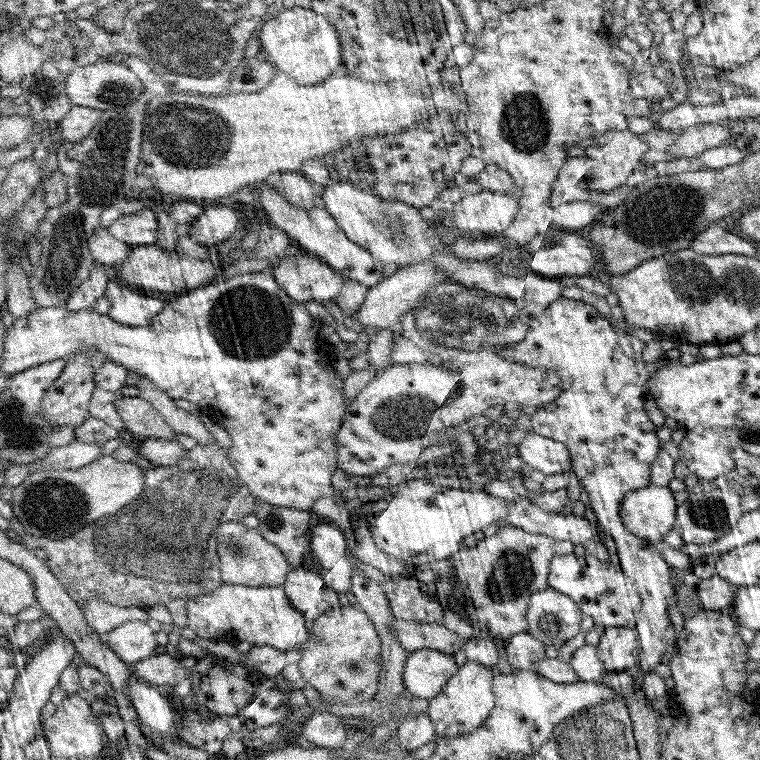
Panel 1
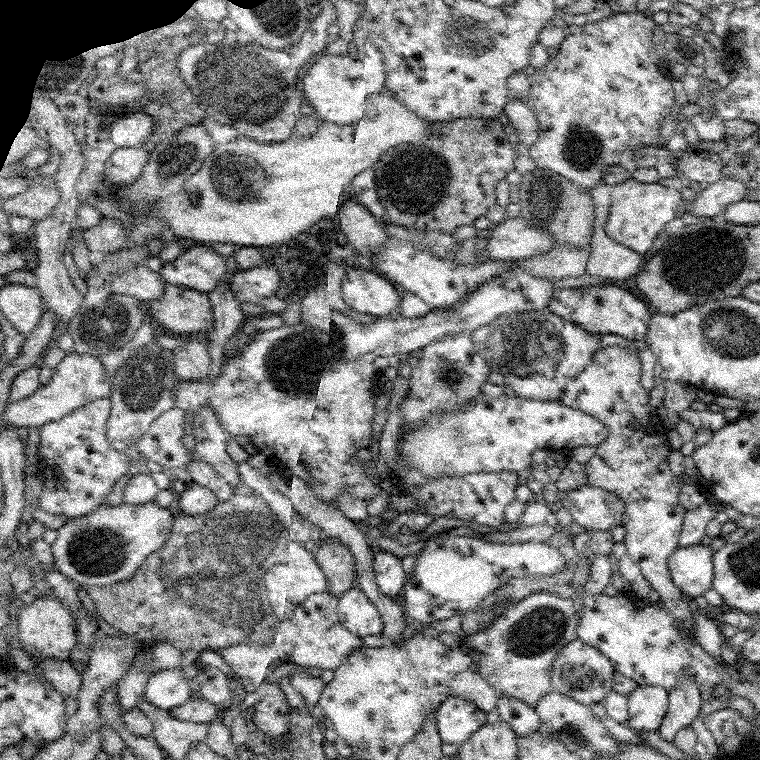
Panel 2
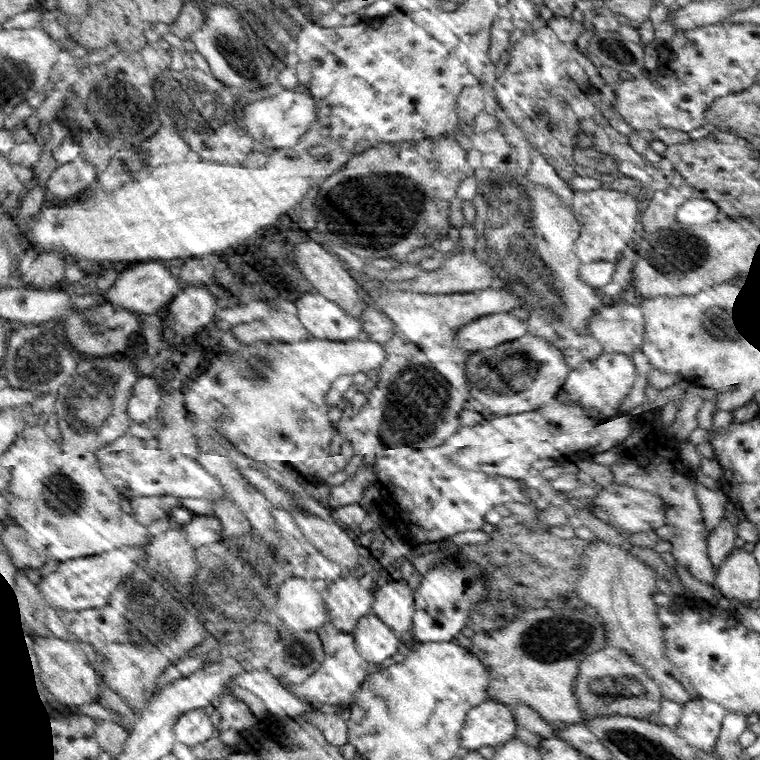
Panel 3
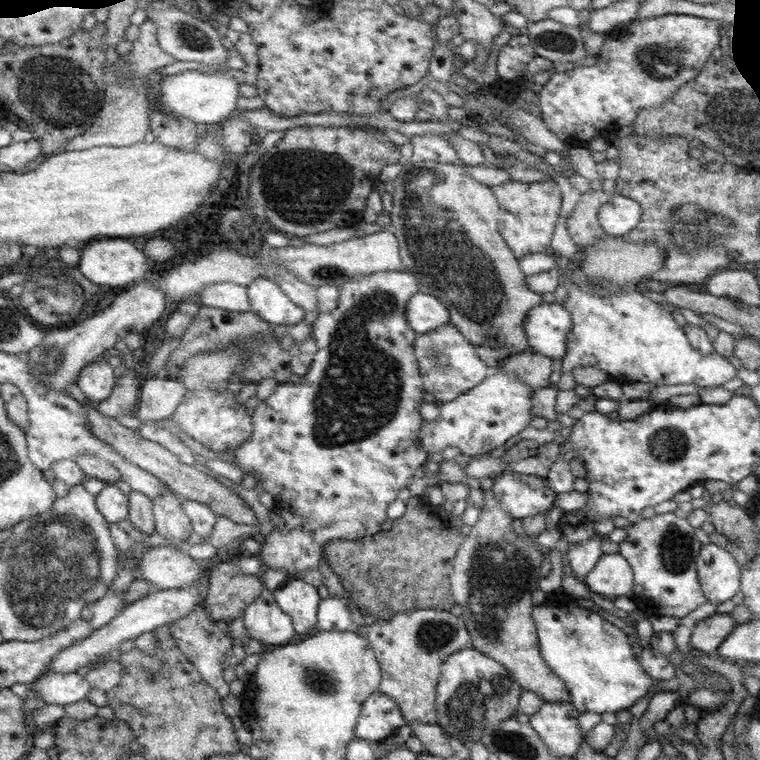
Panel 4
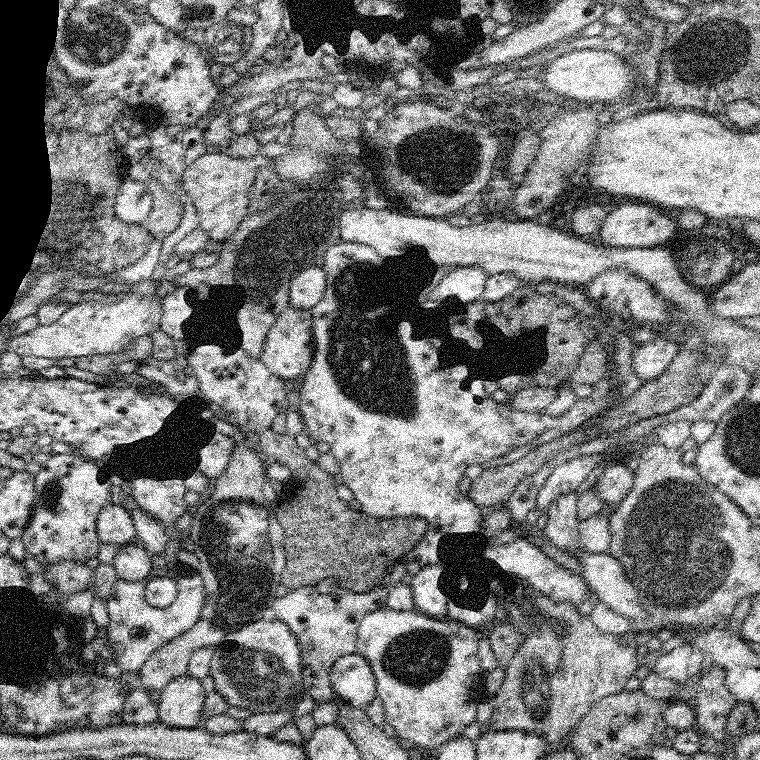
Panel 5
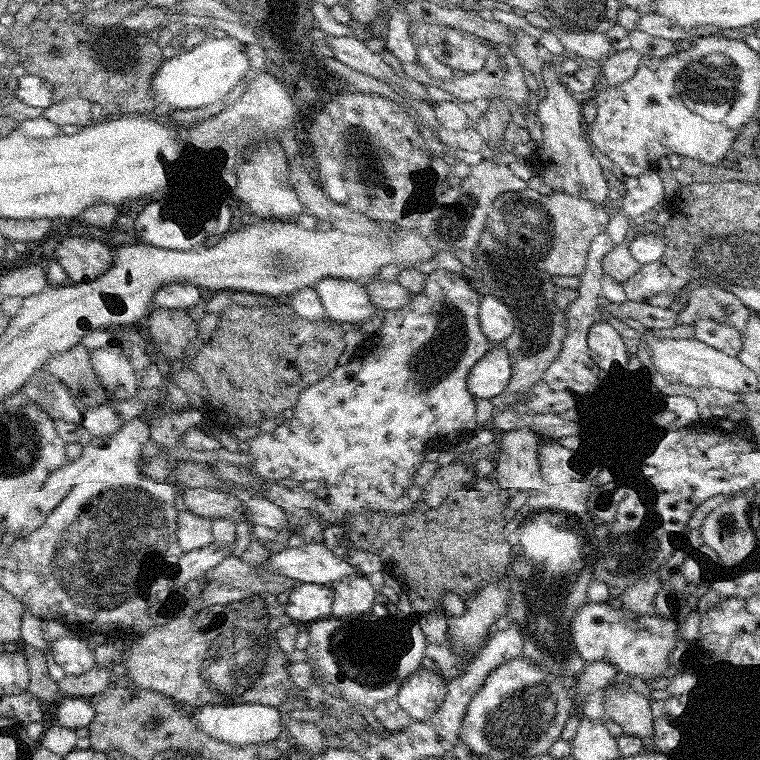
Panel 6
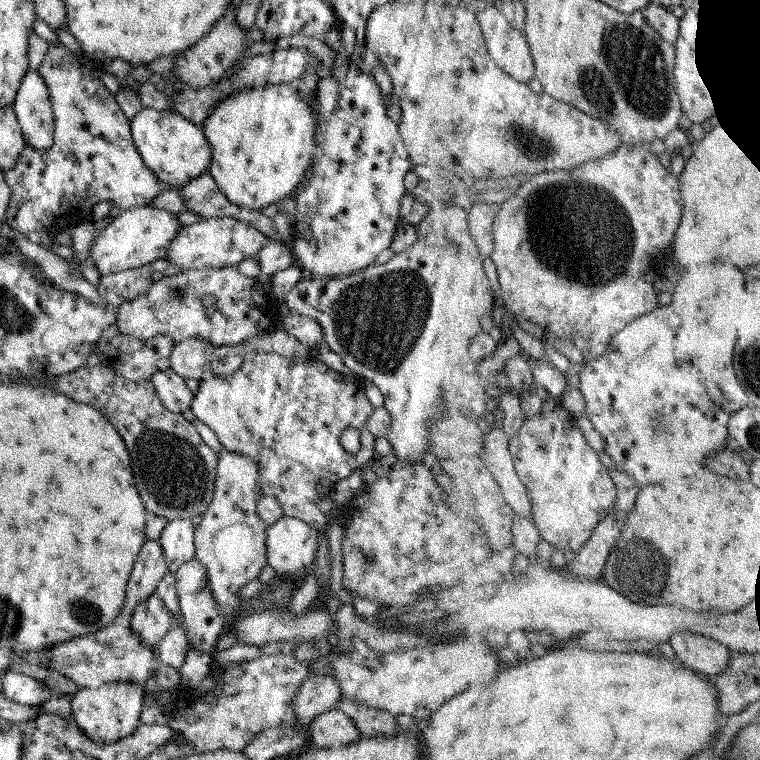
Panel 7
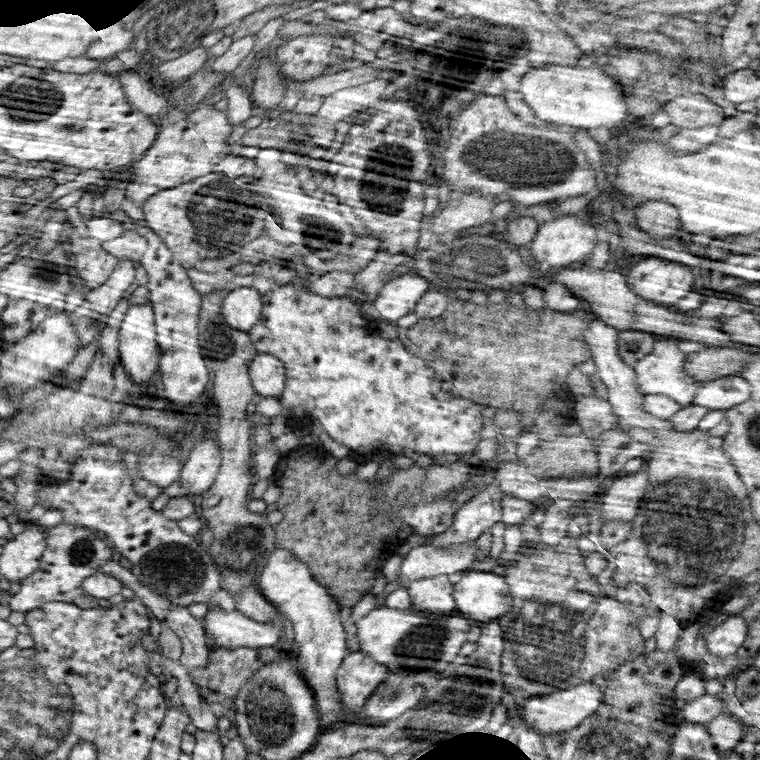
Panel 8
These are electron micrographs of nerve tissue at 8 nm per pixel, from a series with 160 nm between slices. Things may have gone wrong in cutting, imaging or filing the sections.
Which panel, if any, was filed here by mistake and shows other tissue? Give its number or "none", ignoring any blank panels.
7

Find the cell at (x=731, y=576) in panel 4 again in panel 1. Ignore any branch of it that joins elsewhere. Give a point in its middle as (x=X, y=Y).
(x=744, y=566)

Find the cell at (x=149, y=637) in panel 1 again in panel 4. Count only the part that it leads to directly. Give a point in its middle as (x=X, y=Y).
(x=66, y=688)

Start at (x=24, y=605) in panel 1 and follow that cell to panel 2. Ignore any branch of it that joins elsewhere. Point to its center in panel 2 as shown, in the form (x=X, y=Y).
(x=49, y=629)

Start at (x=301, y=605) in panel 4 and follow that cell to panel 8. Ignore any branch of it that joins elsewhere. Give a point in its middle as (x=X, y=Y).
(x=431, y=595)

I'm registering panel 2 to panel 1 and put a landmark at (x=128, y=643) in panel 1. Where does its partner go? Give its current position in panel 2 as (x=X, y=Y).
(x=176, y=685)

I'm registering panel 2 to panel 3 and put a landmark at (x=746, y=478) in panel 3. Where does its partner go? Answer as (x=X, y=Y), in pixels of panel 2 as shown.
(x=716, y=481)

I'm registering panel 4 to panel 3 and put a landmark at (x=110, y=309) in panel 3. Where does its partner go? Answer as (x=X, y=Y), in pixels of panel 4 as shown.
(x=71, y=280)

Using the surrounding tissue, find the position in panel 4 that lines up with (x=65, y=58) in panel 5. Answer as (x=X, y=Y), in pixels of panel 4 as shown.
(x=690, y=84)

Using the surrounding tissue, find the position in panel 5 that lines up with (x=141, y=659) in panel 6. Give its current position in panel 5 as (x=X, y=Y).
(x=623, y=665)

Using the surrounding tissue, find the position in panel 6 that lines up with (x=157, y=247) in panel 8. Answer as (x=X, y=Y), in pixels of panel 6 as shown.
(x=587, y=271)

